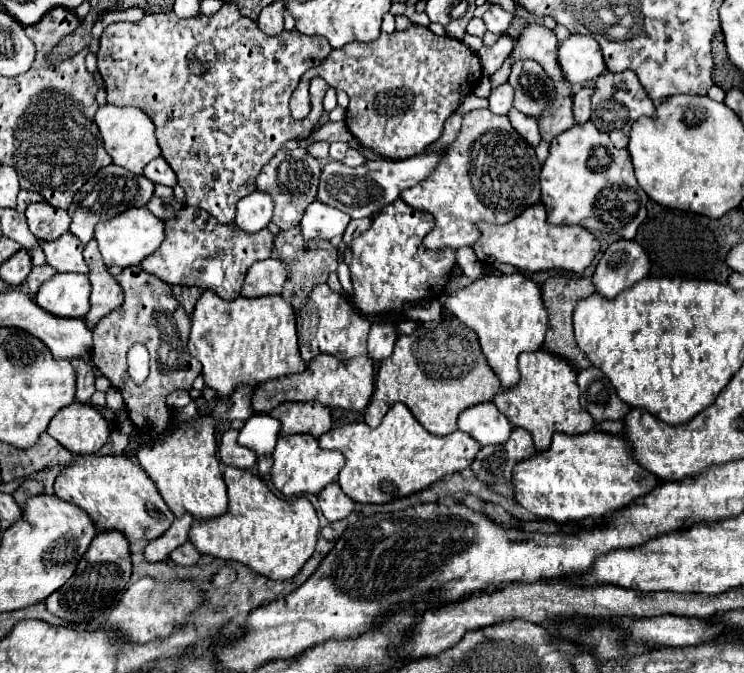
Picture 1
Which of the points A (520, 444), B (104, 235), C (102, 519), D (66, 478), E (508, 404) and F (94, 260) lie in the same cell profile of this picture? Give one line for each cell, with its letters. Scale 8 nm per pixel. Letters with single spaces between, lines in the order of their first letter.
A
B
C D
E
F

